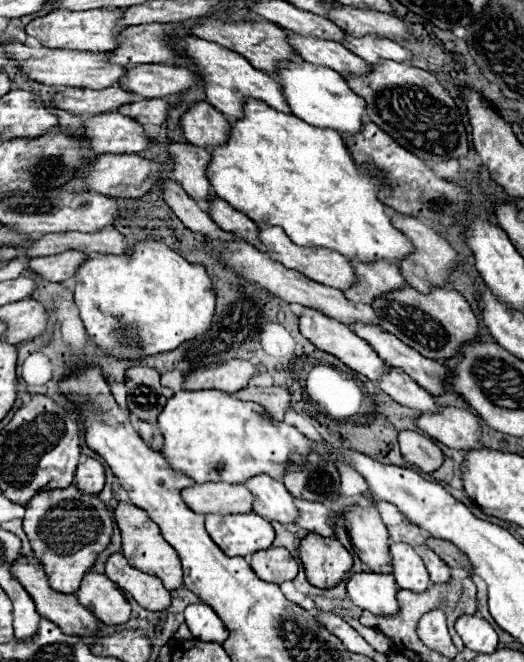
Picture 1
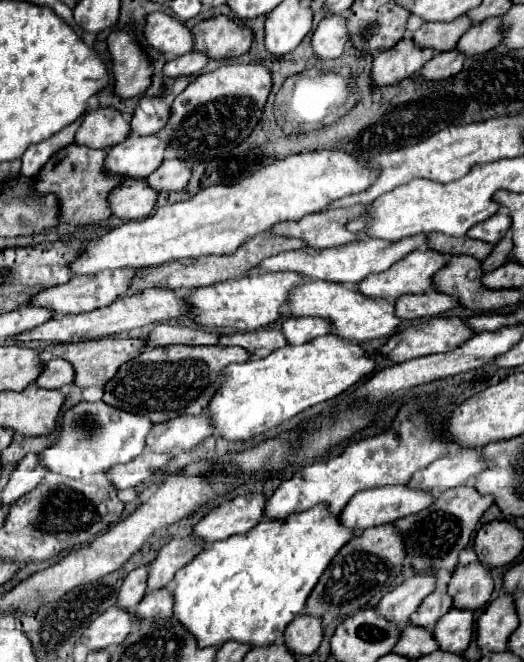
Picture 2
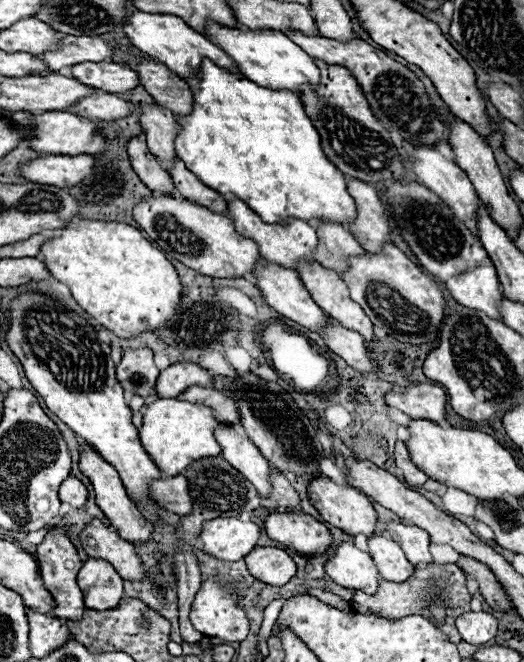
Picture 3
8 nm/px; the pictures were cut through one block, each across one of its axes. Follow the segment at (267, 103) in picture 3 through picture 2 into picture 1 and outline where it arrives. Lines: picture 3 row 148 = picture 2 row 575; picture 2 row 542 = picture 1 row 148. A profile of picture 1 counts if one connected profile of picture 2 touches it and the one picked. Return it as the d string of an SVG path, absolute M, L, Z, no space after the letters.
M248 100L244 120L230 120L226 144L212 148L210 154L208 180L212 180L216 196L244 212L256 224L284 228L294 244L330 248L346 258L358 258L362 262L374 262L380 258L396 262L412 252L412 244L406 236L392 226L394 210L376 198L380 180L360 172L338 132L310 126L296 116L284 116L284 112L272 112L272 108L264 108L264 104Z

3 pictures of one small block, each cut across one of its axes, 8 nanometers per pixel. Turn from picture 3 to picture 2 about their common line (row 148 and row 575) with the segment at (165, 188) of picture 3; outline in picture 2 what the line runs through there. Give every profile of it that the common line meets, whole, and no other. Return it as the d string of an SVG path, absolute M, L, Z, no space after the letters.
M140 566L140 568L132 570L126 576L126 580L118 592L118 606L132 610L146 594L146 578L148 578L148 566Z

